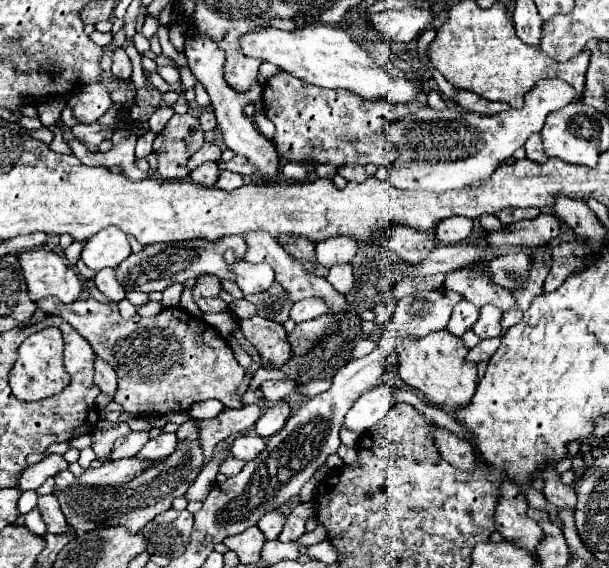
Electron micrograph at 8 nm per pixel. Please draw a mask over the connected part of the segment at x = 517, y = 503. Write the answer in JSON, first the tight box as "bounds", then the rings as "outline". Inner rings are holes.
{"bounds":[495,482,543,550],"outline":[[[501,482],[499,504],[495,512],[495,528],[507,538],[515,540],[521,548],[533,550],[541,540],[543,532],[535,520],[527,516],[527,500],[517,490],[517,486],[509,486],[509,482]]]}

